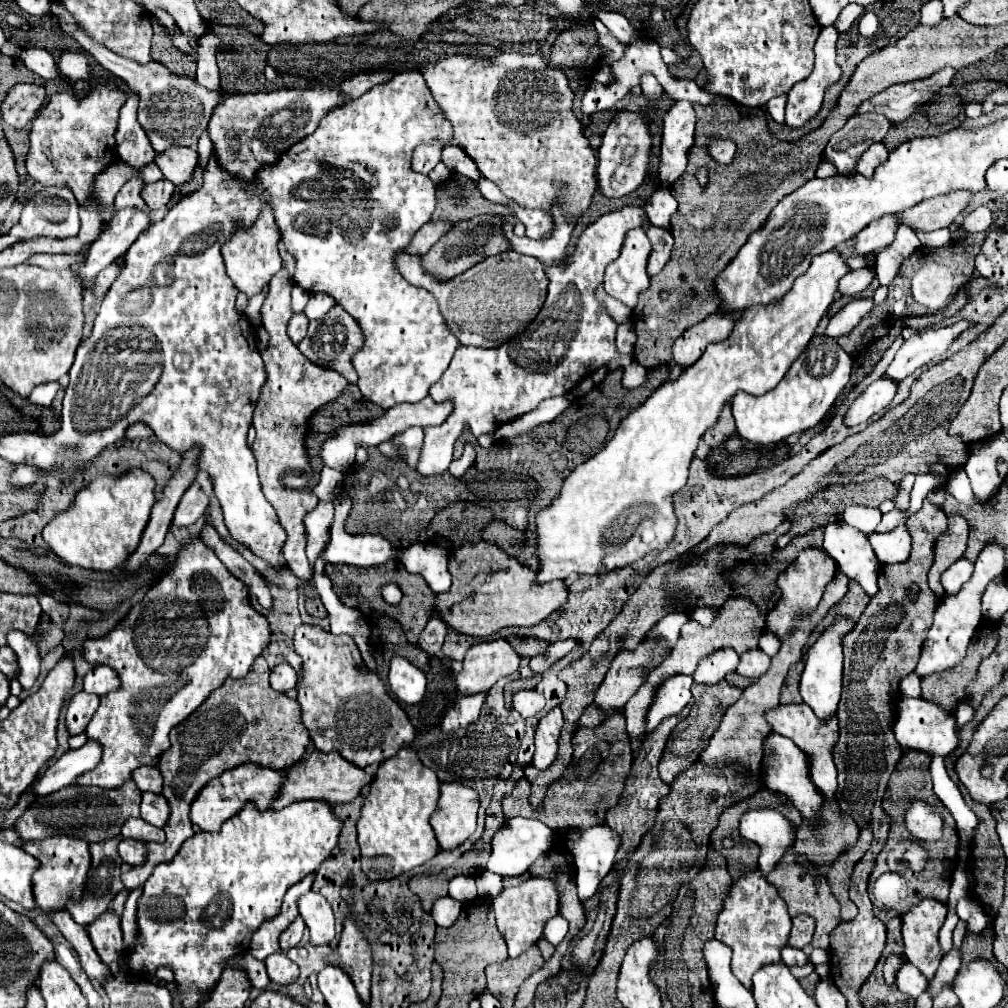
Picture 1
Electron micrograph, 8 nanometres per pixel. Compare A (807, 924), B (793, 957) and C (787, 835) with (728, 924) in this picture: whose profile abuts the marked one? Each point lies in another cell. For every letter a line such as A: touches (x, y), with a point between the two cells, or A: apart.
A: touches (790, 931)
B: touches (780, 952)
C: touches (760, 874)

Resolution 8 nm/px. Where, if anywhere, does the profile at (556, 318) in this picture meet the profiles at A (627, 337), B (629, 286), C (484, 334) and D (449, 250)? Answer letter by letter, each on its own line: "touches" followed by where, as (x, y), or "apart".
A: touches (616, 347)
B: touches (619, 252)
C: touches (538, 309)
D: touches (506, 234)

